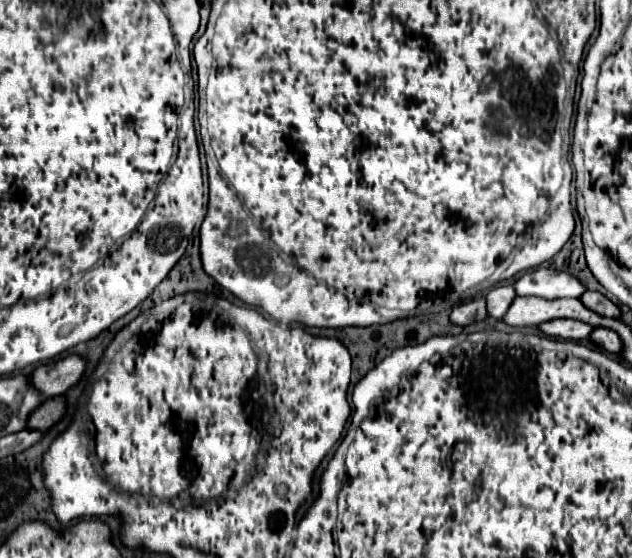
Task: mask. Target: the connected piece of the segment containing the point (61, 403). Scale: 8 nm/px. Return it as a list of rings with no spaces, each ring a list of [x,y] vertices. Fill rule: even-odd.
[[[49,398],[39,404],[39,408],[33,410],[33,414],[27,418],[29,430],[45,432],[49,430],[65,412],[65,400],[63,398]]]

